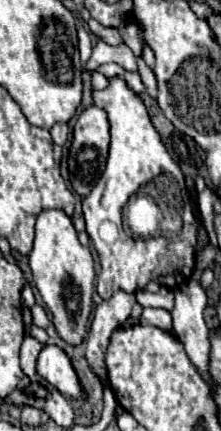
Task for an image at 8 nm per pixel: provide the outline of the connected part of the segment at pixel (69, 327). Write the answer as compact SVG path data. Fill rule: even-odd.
M44 209L36 217L36 237L28 257L34 283L54 315L54 327L58 335L70 345L78 345L86 335L86 321L92 309L92 287L96 273L90 249L80 245L72 219L62 209Z

